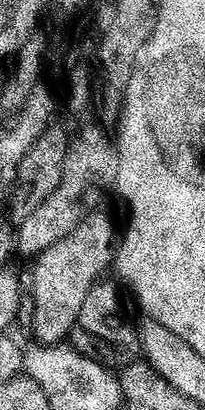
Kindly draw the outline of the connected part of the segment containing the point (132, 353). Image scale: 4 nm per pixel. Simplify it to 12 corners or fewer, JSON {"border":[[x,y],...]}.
{"border":[[117,284],[86,293],[70,343],[98,365],[137,362],[133,324],[120,316]]}

